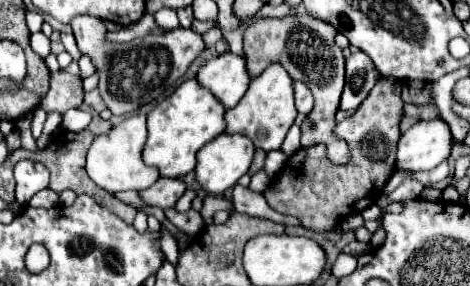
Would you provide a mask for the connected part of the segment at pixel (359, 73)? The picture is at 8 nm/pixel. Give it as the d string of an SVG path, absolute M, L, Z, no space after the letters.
M361 51L351 53L345 63L347 63L345 89L341 95L339 109L355 111L365 101L365 97L371 93L371 89L375 87L375 83L379 81L379 75L377 75L373 61Z

